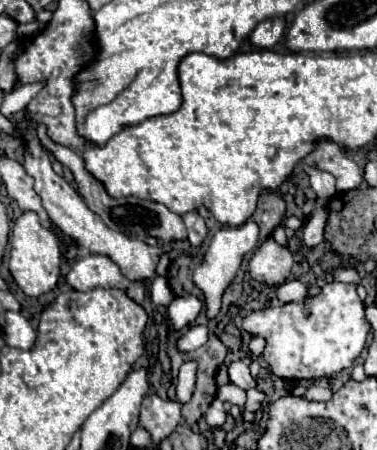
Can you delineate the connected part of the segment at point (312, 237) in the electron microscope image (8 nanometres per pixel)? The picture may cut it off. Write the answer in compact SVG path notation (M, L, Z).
M317 200L315 212L309 216L305 228L303 228L303 244L307 248L315 248L323 242L323 230L325 230L325 204L327 200Z

